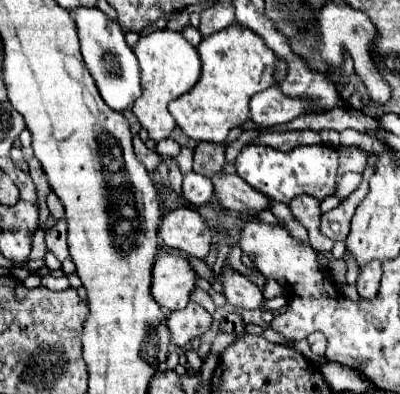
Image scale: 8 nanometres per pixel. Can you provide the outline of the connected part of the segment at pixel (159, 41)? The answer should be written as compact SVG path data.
M163 29L141 35L133 51L141 67L141 89L143 89L143 95L133 103L133 113L139 119L139 123L149 131L149 137L153 141L167 139L169 133L175 129L175 121L167 111L169 101L181 97L199 81L201 63L197 49L191 43L187 43L181 33Z

